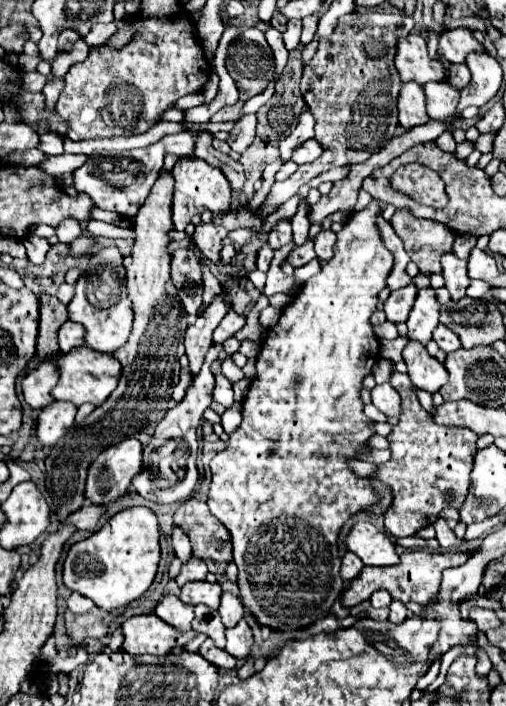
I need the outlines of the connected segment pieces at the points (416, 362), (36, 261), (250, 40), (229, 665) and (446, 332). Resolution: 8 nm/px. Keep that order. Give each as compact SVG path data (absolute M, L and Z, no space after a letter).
M409 341L403 351L403 359L407 363L409 377L417 389L437 393L447 383L447 369L437 359L433 359L417 341Z
M30 235L24 238L22 242L25 245L29 261L34 265L42 265L50 249L50 244L46 238Z
M257 27L245 29L229 47L227 71L235 79L243 101L263 93L275 75L273 51Z
M205 639L205 643L199 647L199 653L201 653L211 665L215 665L217 669L235 669L235 665L237 665L237 659L231 657L229 653L225 653L225 651L221 651L221 649L215 649L215 647L211 645L211 639Z
M439 325L439 327L435 329L433 339L435 339L435 343L439 345L439 349L441 349L443 353L451 353L451 351L455 351L455 349L461 347L459 337L457 337L451 329L447 329L445 325Z

